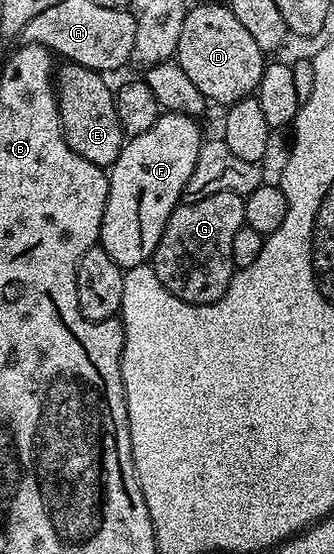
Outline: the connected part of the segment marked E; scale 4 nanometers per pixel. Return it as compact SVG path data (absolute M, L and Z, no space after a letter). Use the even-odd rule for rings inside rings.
M66 62L59 67L56 74L56 95L58 113L69 146L94 165L108 168L119 156L126 135L120 126L119 116L115 114L113 87L110 84L109 87L105 80L107 79L101 73Z

